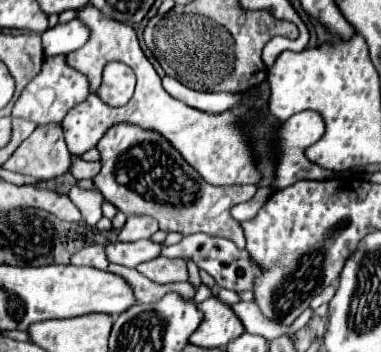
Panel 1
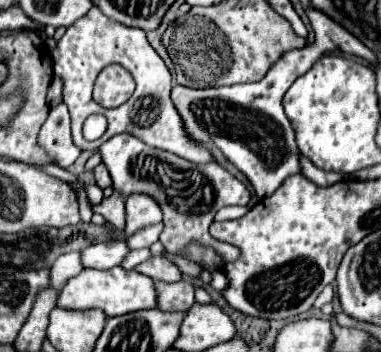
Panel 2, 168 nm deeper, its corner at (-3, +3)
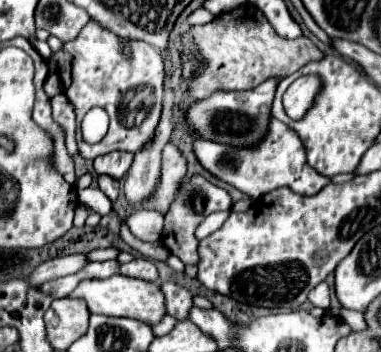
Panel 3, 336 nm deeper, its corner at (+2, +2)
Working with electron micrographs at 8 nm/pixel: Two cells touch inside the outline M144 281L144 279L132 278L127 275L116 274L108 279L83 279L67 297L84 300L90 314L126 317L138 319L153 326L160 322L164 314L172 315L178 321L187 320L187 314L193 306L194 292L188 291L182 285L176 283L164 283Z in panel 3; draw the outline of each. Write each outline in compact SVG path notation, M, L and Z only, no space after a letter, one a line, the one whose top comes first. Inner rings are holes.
M116 274L108 279L83 279L67 297L84 300L90 314L138 319L153 326L166 314L165 298L157 282Z
M165 280L158 282L159 287L165 298L165 309L167 315L172 315L178 321L187 320L187 314L193 306L194 292L188 291L182 285L176 283L164 283Z

